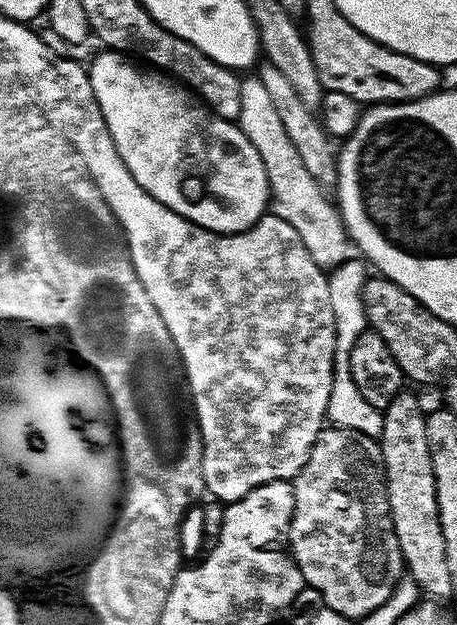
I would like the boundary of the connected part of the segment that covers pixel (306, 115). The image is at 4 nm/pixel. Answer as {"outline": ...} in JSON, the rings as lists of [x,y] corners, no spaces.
{"outline":[[[265,61],[260,64],[260,67],[259,78],[263,89],[267,89],[267,94],[271,96],[275,113],[279,113],[279,122],[283,124],[287,137],[291,137],[291,145],[295,145],[295,153],[299,153],[307,173],[311,173],[311,177],[321,186],[322,191],[332,192],[337,186],[337,156],[334,140],[322,127],[320,118],[314,110],[303,105],[299,93],[295,93],[294,87],[291,86],[291,81],[287,81],[287,77],[283,77],[283,73],[275,69],[275,65]]]}

